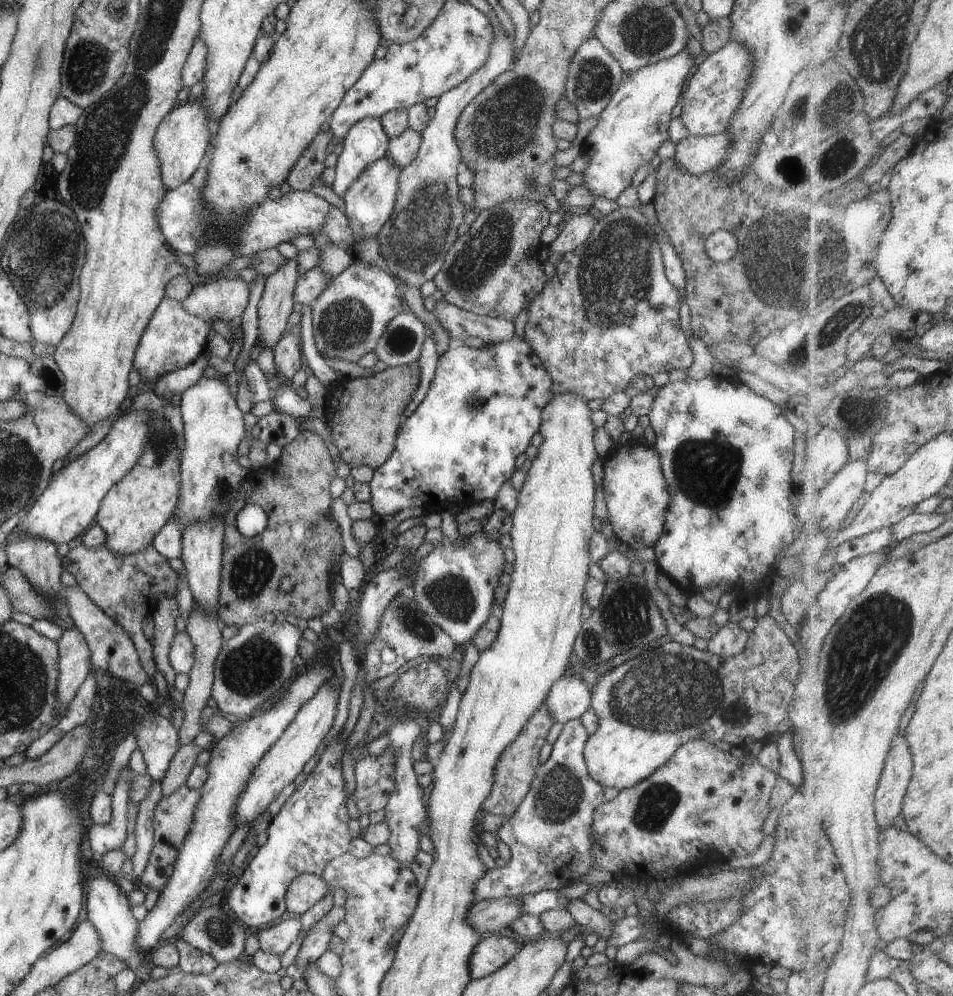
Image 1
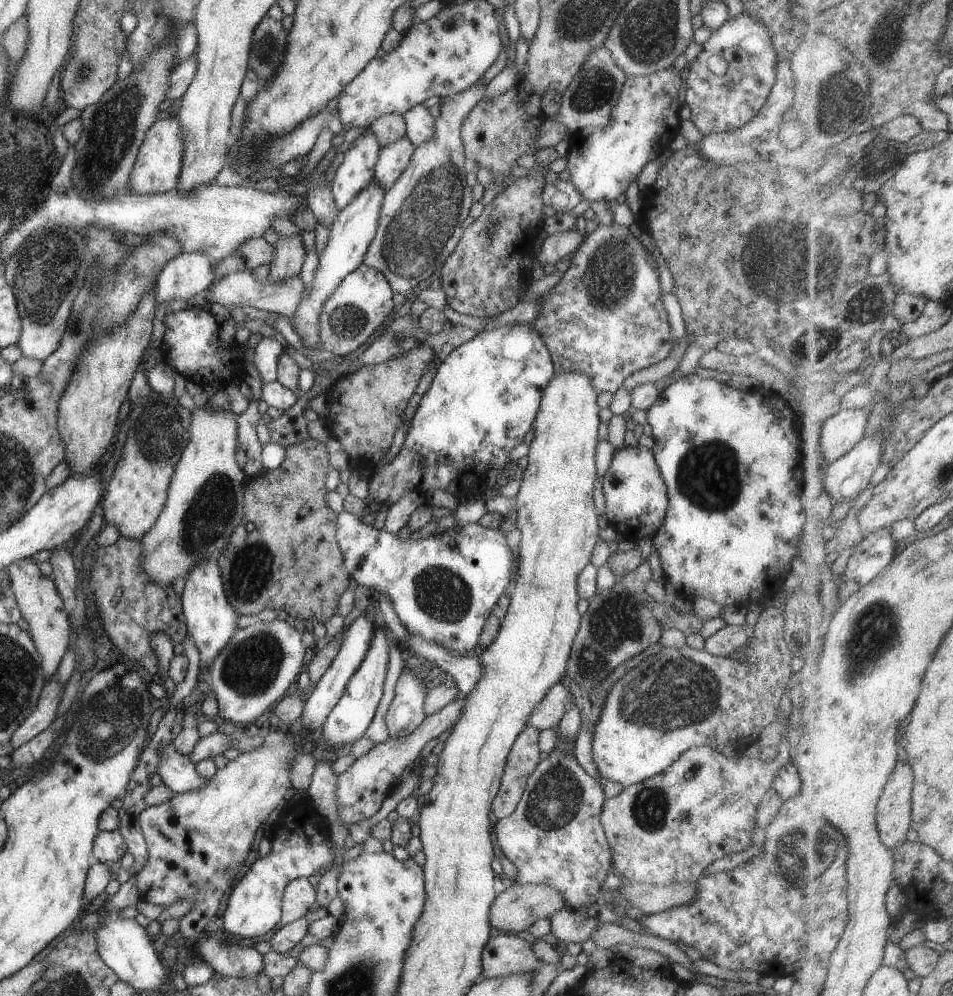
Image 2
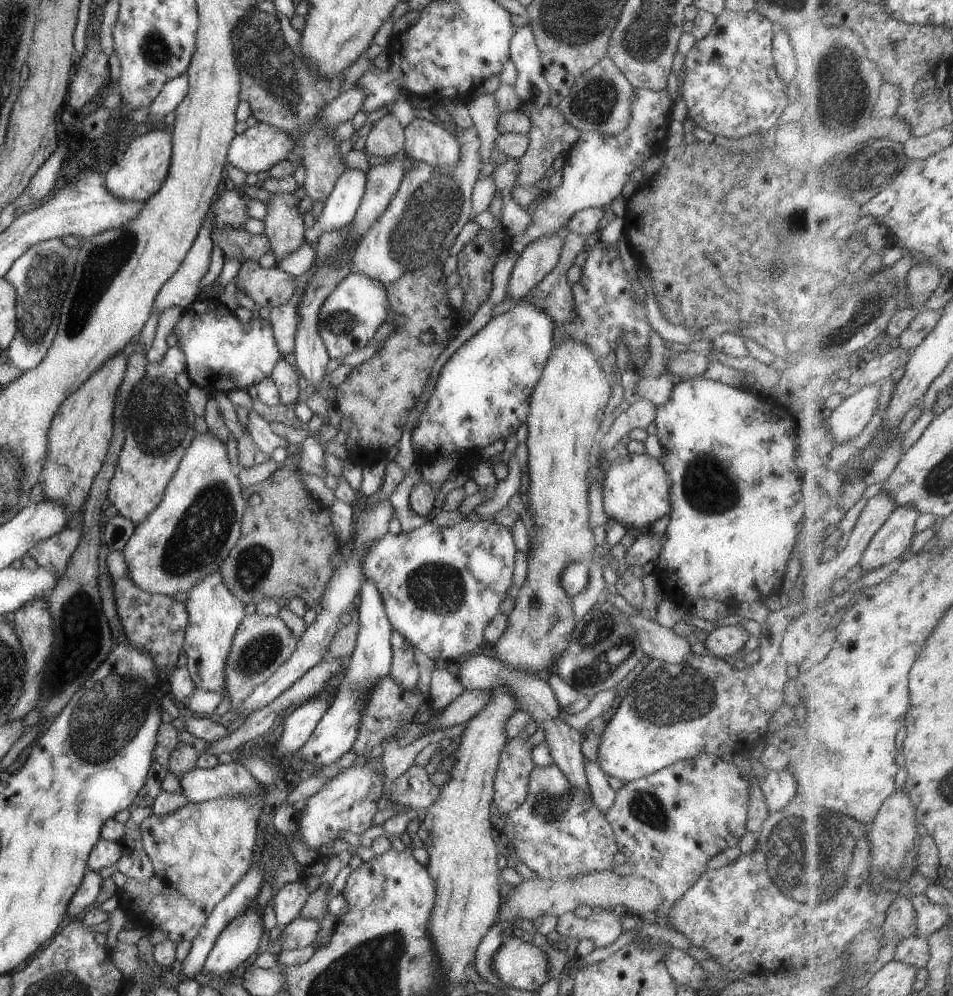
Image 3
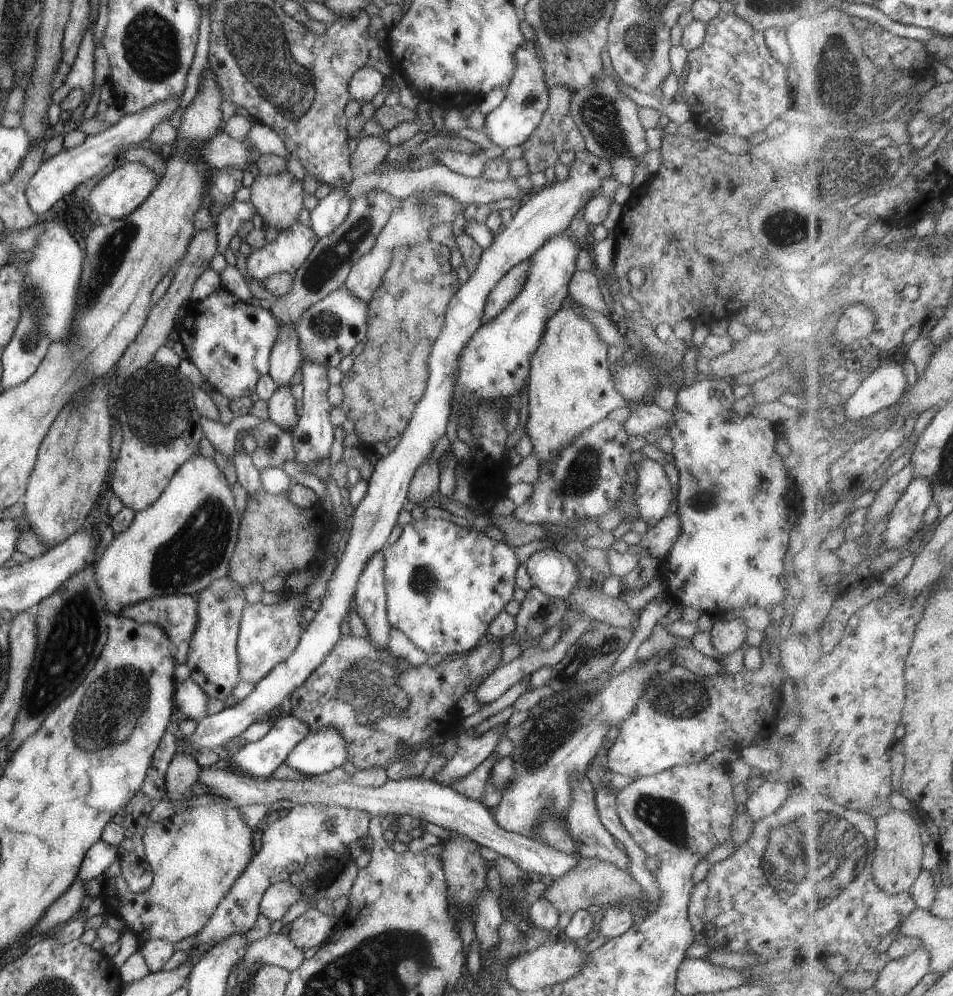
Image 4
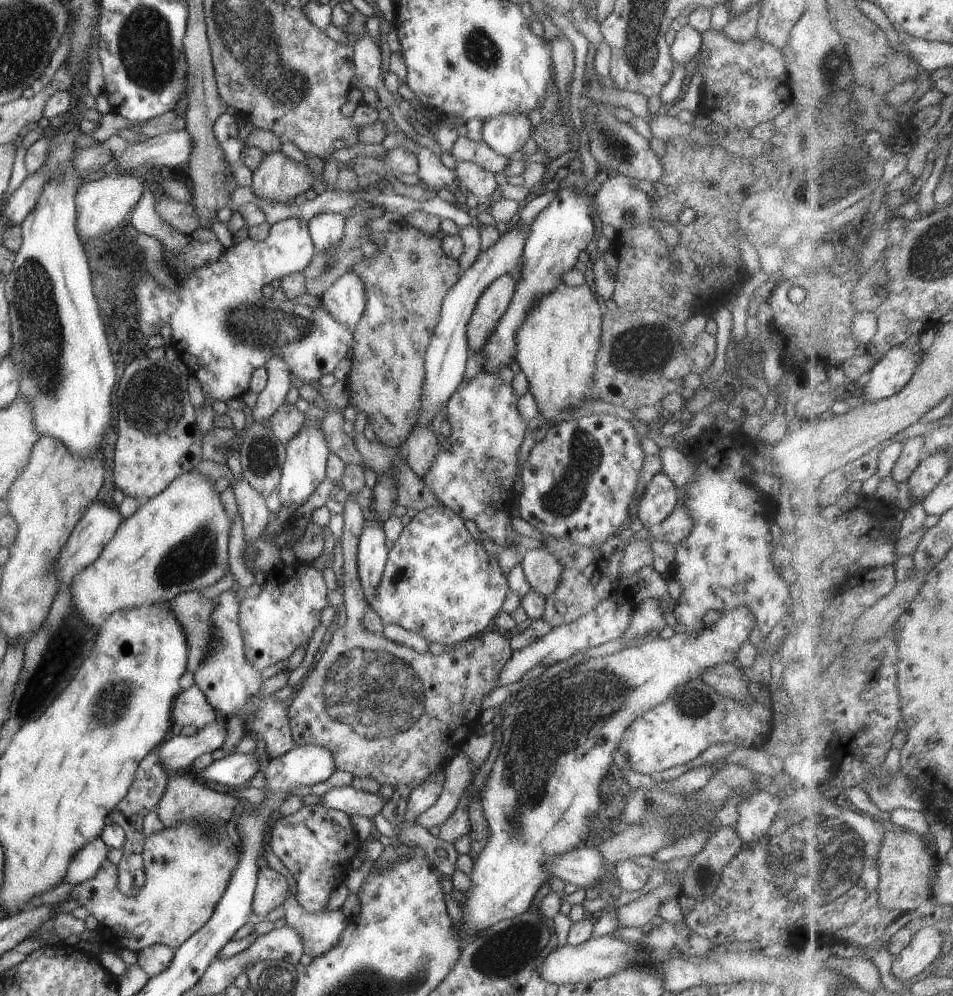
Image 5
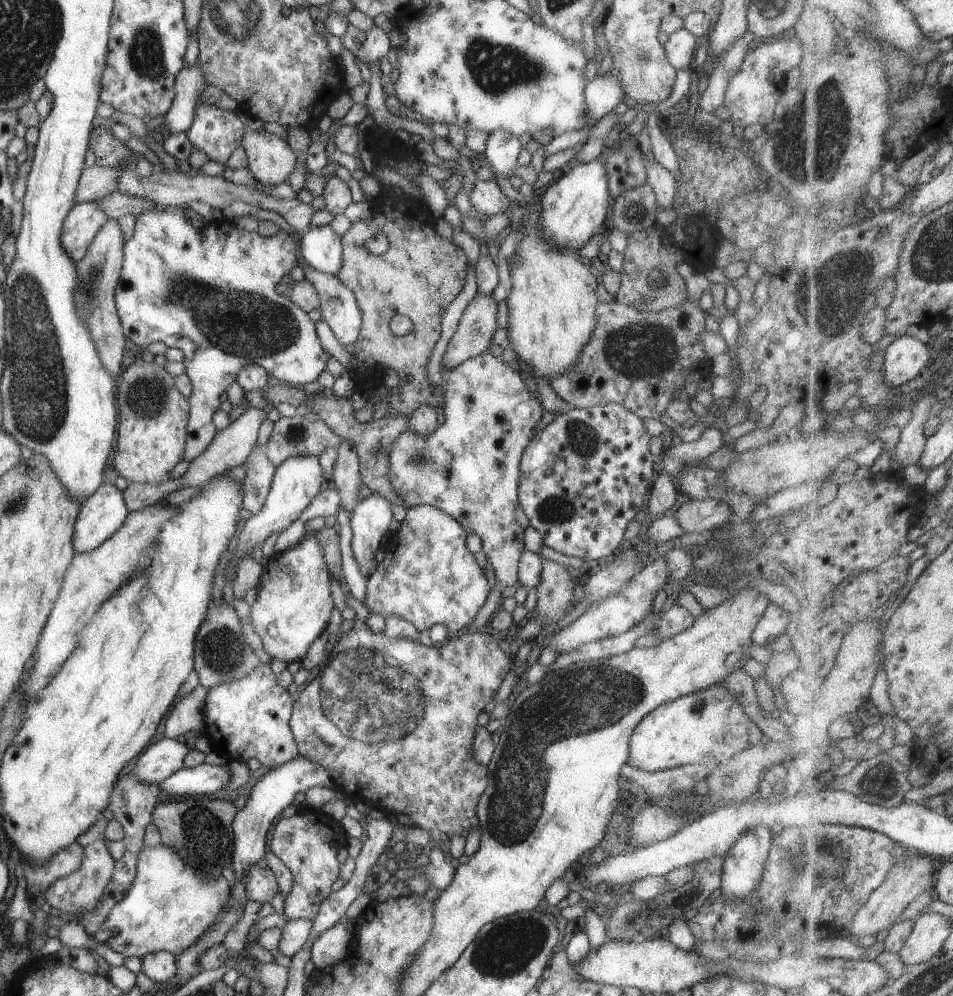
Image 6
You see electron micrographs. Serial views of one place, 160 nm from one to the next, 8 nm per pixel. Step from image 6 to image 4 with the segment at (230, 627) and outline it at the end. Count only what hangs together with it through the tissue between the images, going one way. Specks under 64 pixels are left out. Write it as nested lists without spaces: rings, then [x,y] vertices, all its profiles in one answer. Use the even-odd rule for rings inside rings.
[[[175,595],[163,596],[159,598],[149,598],[143,602],[135,602],[129,606],[123,606],[120,616],[129,618],[129,620],[138,624],[157,624],[169,638],[170,648],[175,650],[175,663],[186,663],[187,652],[189,652],[189,640],[193,636],[195,624],[197,624],[197,600],[196,596],[191,595]]]

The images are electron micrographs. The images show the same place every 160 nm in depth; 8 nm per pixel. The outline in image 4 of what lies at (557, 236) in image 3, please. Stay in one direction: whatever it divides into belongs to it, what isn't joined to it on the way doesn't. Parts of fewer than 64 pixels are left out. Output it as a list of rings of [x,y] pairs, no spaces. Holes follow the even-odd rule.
[[[529,259],[519,262],[513,266],[502,278],[493,286],[493,290],[487,294],[485,298],[485,306],[483,306],[483,314],[481,314],[481,324],[492,320],[501,310],[505,310],[509,302],[519,294],[521,286],[525,284],[525,276],[527,276],[527,268],[529,268]]]

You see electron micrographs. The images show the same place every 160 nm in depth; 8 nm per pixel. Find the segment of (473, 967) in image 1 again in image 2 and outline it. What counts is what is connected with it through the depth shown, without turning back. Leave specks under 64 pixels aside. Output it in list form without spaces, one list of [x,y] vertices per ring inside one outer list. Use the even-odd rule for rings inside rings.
[[[513,933],[490,936],[480,954],[481,973],[486,979],[513,973],[535,972],[541,963],[531,949],[532,945]]]

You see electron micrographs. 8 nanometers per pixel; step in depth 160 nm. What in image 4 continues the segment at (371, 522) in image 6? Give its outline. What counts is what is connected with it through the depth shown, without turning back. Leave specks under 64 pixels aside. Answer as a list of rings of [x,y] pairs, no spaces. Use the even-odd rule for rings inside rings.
[[[383,548],[373,552],[373,556],[361,568],[361,574],[355,582],[353,594],[353,609],[367,626],[367,638],[373,642],[375,648],[387,647],[389,636],[389,622],[386,618],[385,566]]]

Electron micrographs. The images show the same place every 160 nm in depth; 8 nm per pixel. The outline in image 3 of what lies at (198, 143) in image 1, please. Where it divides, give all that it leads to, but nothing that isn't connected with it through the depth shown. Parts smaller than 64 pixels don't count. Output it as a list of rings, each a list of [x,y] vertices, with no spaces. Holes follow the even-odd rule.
[[[169,129],[141,130],[127,143],[120,161],[111,164],[105,174],[105,186],[117,198],[128,201],[147,200],[159,190],[170,165],[171,135]]]

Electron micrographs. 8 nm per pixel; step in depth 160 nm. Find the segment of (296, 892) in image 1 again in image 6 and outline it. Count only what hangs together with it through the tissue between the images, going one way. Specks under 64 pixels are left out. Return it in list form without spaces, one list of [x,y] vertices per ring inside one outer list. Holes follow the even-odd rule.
[[[263,858],[248,868],[245,879],[245,894],[248,900],[259,904],[267,902],[278,892],[276,876]]]

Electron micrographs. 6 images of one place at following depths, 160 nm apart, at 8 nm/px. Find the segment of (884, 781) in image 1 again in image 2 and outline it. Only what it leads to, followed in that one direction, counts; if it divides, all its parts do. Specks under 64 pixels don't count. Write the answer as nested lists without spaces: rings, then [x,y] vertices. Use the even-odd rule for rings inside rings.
[[[898,760],[896,769],[885,785],[880,803],[878,804],[877,824],[881,840],[891,852],[901,843],[907,841],[907,832],[912,828],[912,792],[914,789],[914,772],[908,761]]]

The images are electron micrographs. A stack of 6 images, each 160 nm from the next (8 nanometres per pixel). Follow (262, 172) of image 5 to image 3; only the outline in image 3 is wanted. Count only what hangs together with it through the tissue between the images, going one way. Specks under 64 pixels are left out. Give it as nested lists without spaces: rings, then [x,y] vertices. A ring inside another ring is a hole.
[[[293,193],[271,194],[263,220],[265,238],[269,241],[274,258],[280,261],[304,242],[303,221],[296,205],[299,200]]]

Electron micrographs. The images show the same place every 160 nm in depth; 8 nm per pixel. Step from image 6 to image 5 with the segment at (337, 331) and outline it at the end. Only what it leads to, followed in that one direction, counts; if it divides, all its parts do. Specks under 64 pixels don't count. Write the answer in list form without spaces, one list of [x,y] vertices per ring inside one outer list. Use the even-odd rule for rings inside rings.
[[[345,272],[323,290],[320,300],[333,320],[352,331],[365,309],[363,282],[355,272]]]

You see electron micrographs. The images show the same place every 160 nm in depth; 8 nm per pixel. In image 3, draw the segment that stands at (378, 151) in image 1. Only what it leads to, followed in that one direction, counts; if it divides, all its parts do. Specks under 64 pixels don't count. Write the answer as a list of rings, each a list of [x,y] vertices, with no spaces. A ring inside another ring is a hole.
[[[347,167],[337,175],[329,196],[324,200],[323,210],[314,227],[318,232],[345,227],[352,222],[365,192],[367,169]]]

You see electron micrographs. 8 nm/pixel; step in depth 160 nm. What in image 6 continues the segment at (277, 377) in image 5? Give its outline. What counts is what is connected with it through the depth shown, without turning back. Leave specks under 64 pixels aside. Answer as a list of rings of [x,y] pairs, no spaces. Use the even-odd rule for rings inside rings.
[[[247,407],[243,409],[237,420],[216,431],[210,445],[190,462],[187,471],[182,474],[182,487],[205,485],[221,473],[239,471],[243,466],[243,461],[247,458],[253,446],[256,445],[257,430],[259,430],[259,426],[266,416],[267,414],[259,408]]]

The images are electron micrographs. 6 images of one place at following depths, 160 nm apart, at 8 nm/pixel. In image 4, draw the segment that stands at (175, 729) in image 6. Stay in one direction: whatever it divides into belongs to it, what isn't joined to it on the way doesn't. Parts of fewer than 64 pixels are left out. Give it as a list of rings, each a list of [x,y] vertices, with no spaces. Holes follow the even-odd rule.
[[[187,678],[175,684],[175,706],[183,718],[199,720],[205,717],[205,708],[207,708],[207,696],[201,691],[201,688]]]

